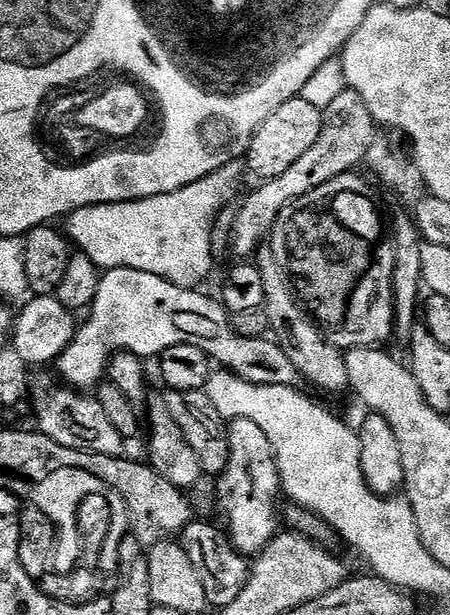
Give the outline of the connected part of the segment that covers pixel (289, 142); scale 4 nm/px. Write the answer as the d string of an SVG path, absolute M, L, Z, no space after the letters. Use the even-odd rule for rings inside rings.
M302 96L293 100L285 100L265 124L257 128L257 132L251 138L251 143L245 155L245 166L248 171L256 174L256 179L266 180L281 176L288 168L293 168L309 148L313 148L317 136L321 136L321 124L323 123L323 111L319 110L309 100Z

